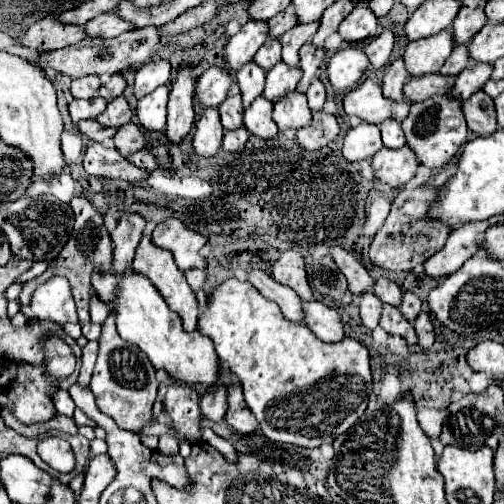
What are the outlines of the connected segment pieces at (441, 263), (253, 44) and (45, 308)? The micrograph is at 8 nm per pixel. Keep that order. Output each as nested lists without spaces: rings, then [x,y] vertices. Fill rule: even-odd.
[[[493,219],[481,221],[481,223],[465,223],[455,231],[451,231],[443,249],[425,261],[425,275],[437,279],[457,271],[469,257],[481,251],[477,239],[491,225],[493,225]]]
[[[247,21],[237,35],[233,35],[225,49],[223,49],[223,59],[229,69],[239,71],[245,63],[253,59],[257,49],[265,43],[269,37],[269,29],[265,21]]]
[[[55,275],[43,285],[39,285],[29,305],[23,305],[19,299],[17,303],[27,319],[41,319],[41,321],[47,319],[61,327],[65,323],[77,323],[77,311],[71,287],[63,275]]]

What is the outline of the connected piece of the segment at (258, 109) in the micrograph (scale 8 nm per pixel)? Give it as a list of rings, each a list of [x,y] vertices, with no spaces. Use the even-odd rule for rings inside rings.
[[[257,97],[249,109],[245,109],[243,125],[245,129],[261,139],[273,139],[277,135],[277,125],[271,119],[273,103],[269,103],[265,97]]]

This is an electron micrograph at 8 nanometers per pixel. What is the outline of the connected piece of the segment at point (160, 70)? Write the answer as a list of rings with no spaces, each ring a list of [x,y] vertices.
[[[153,59],[137,69],[135,73],[135,97],[143,99],[145,95],[153,93],[157,87],[165,85],[169,81],[171,65],[167,59]]]

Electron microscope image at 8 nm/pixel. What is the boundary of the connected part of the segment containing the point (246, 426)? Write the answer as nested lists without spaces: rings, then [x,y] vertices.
[[[229,387],[229,393],[227,393],[227,399],[229,399],[229,409],[227,409],[227,415],[225,415],[225,421],[239,433],[253,433],[257,431],[259,423],[255,419],[255,415],[249,411],[245,399],[243,399],[243,391],[241,387]]]

